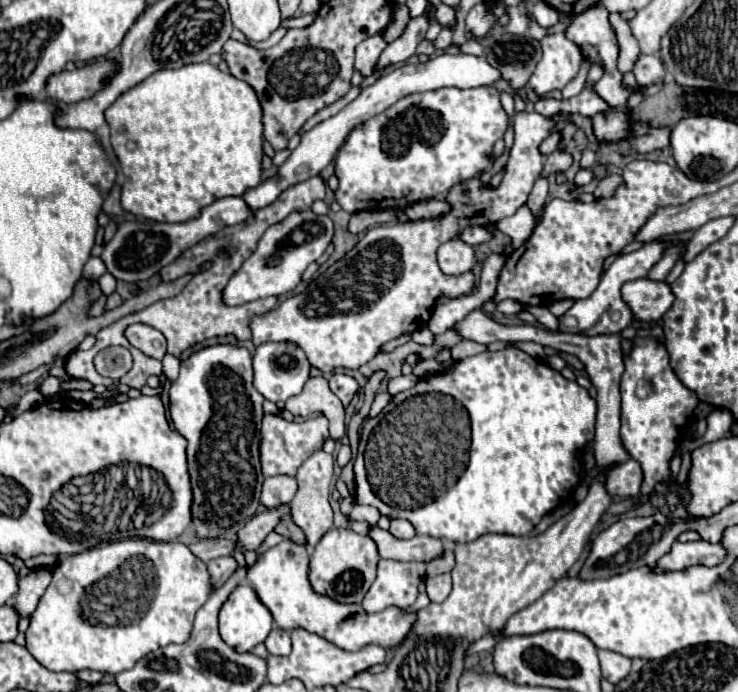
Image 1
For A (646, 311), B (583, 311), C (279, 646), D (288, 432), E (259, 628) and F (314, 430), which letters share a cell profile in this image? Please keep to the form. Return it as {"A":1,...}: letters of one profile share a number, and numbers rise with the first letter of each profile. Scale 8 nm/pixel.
{"A":1,"B":2,"C":3,"D":4,"E":5,"F":4}

